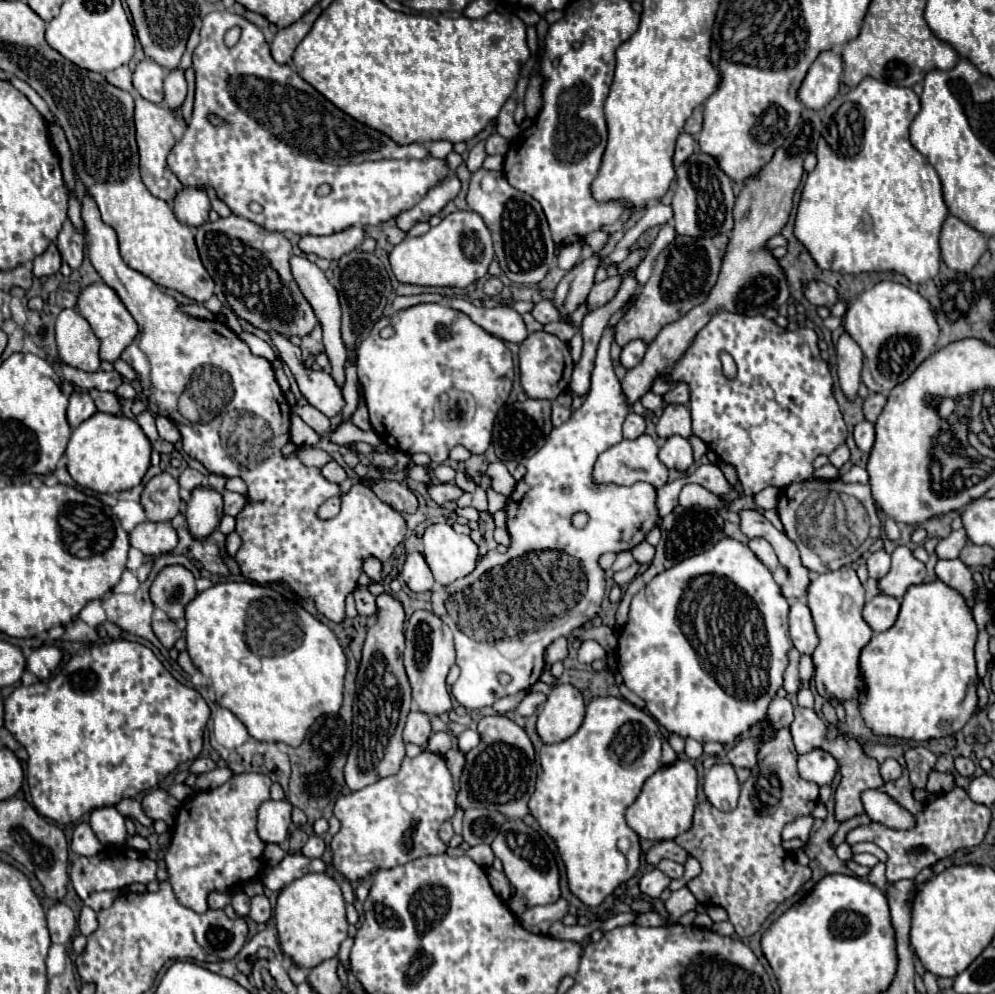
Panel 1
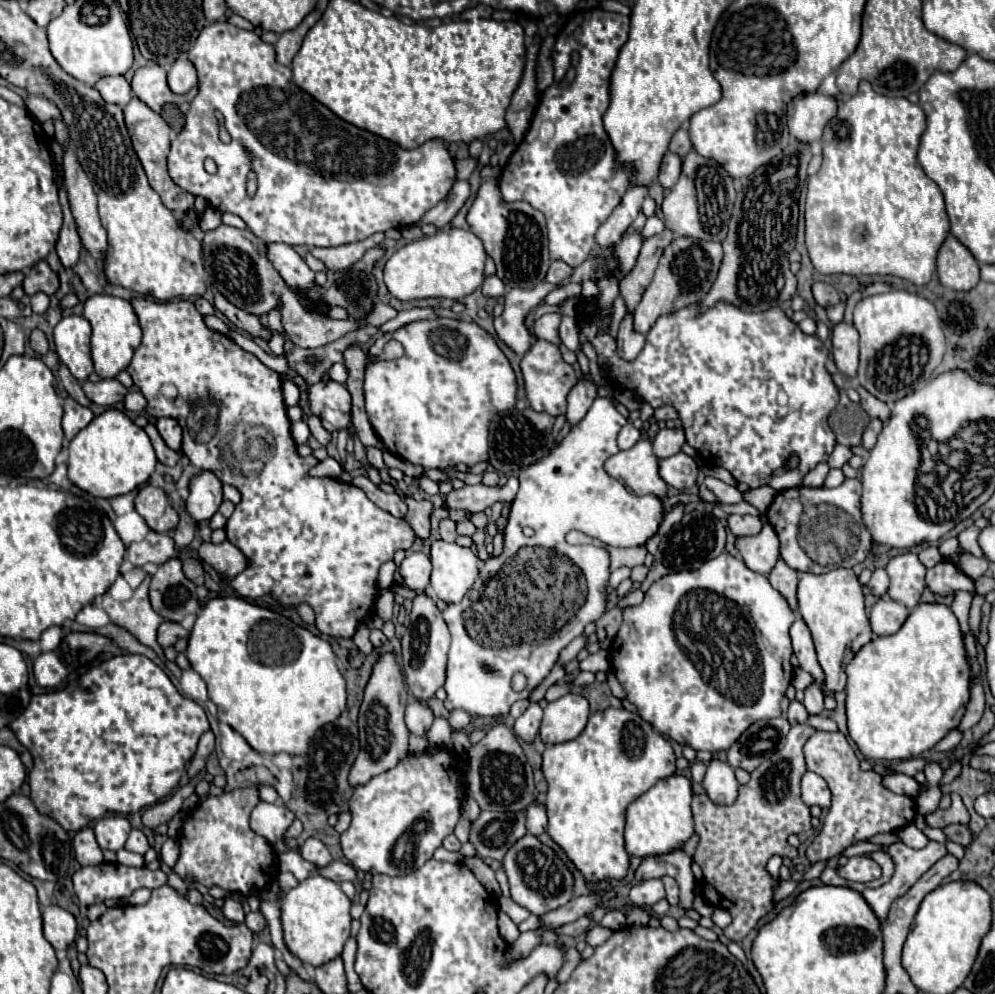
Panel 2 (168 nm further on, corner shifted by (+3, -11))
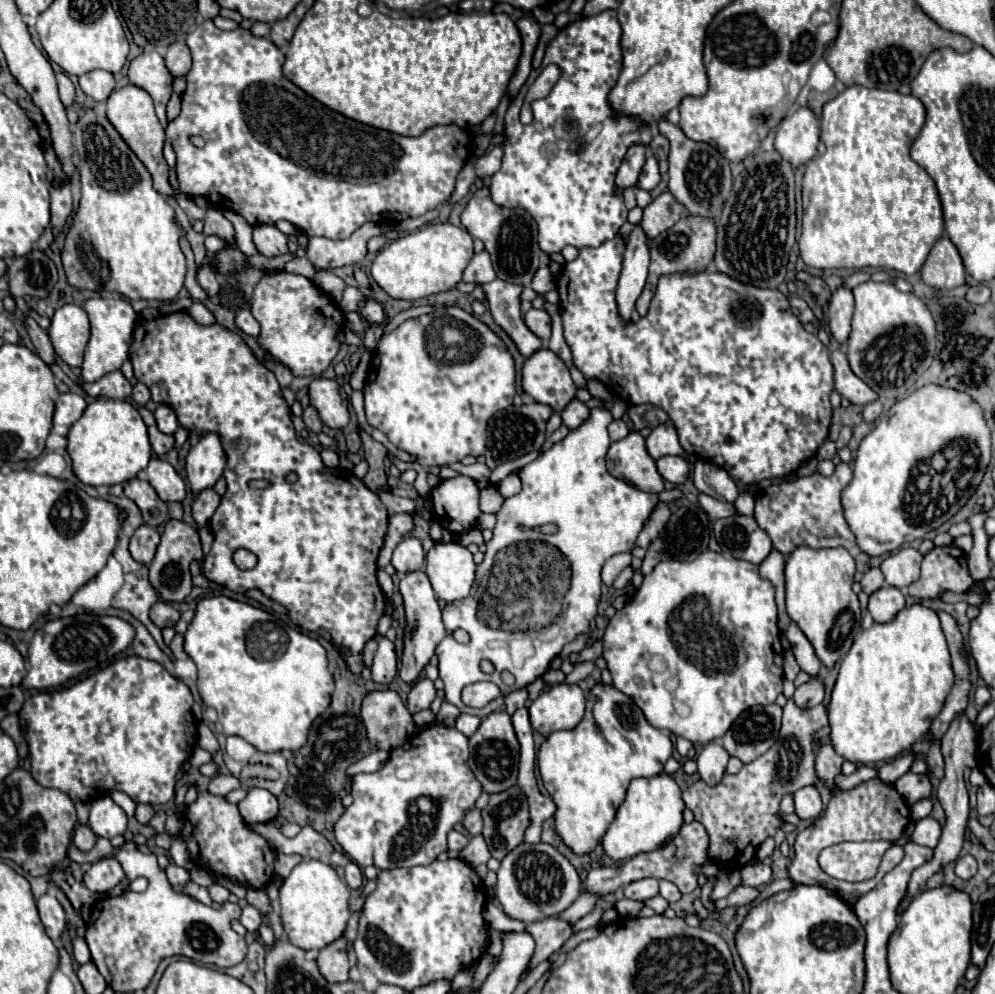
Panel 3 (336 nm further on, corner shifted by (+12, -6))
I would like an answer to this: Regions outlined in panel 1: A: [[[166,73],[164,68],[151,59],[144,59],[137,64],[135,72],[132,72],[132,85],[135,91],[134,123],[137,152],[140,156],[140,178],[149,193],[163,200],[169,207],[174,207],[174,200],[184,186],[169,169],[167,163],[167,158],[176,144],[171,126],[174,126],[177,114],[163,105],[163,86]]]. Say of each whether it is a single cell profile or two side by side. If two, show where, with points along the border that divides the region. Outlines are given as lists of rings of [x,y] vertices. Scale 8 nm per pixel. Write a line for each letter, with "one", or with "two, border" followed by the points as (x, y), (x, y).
A: two, border (135, 94), (140, 94), (154, 103), (162, 104)

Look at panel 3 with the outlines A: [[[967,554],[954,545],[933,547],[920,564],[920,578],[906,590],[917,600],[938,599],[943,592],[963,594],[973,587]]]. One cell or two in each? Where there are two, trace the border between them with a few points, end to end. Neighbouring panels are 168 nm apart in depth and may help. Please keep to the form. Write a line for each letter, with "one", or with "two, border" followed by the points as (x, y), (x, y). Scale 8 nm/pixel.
A: one

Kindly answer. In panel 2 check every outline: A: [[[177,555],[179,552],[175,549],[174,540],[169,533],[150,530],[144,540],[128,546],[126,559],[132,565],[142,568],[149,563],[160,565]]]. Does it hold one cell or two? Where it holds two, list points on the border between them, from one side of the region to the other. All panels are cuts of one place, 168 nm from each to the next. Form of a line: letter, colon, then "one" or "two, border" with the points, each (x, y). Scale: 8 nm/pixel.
A: one

